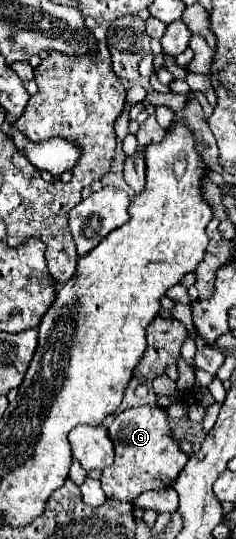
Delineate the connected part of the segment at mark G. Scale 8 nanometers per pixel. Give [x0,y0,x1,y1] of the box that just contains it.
[102,407,188,501]

